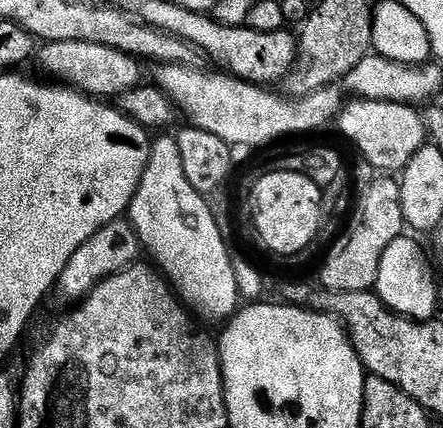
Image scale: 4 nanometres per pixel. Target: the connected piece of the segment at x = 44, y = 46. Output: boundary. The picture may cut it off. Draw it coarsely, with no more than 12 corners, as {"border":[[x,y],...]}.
{"border":[[91,41],[42,42],[42,76],[85,95],[142,86],[142,60]]}

